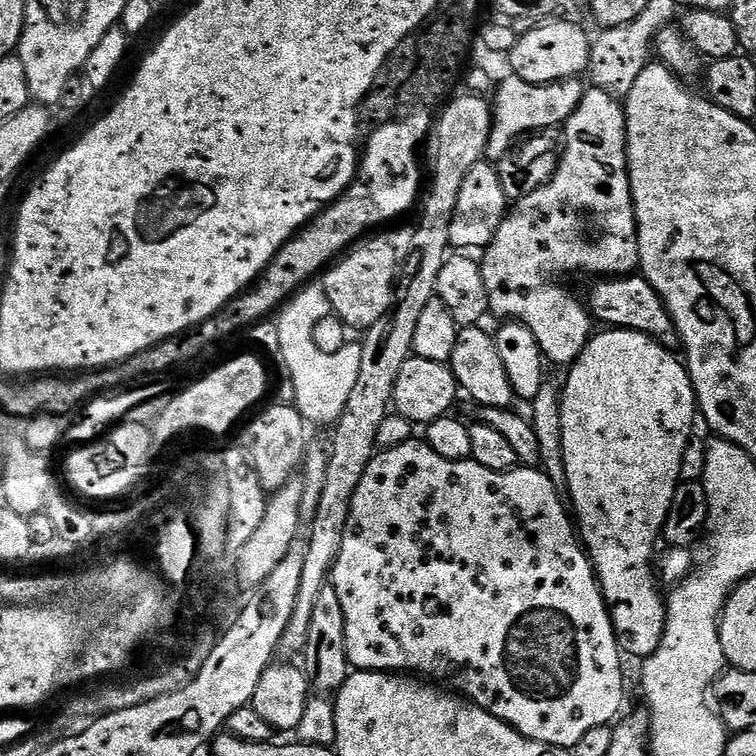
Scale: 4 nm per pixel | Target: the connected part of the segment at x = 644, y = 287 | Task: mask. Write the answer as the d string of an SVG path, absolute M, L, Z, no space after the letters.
M640 274L615 278L600 278L595 281L592 293L586 296L586 307L601 325L612 328L628 328L659 340L666 348L675 349L678 344L676 326L668 314L663 298L652 289L651 284Z

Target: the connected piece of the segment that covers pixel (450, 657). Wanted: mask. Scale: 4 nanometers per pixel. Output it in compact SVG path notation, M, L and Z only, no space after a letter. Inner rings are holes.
M409 442L377 451L366 466L366 474L362 474L362 482L358 482L358 490L354 490L354 502L350 506L342 550L330 577L338 594L338 602L342 602L349 665L362 672L399 673L403 670L439 682L453 693L485 708L491 716L510 725L527 740L549 744L558 750L572 748L574 742L579 742L588 731L598 726L611 725L621 715L620 707L624 704L624 668L620 665L620 642L616 638L608 605L604 603L604 596L600 592L600 584L596 581L592 561L574 531L573 517L565 501L564 504L560 501L563 500L562 494L554 482L550 482L548 475L540 468L517 466L509 472L495 472L486 470L486 466L471 458L447 460L442 458L442 454L434 454L427 442L416 443Z

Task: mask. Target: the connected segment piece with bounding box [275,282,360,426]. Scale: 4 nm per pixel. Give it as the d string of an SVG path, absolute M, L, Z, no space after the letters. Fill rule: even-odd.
M312 282L300 289L287 304L279 309L278 319L278 355L284 359L286 376L293 380L296 409L302 418L312 426L315 424L335 425L340 419L342 410L346 410L346 402L354 390L354 382L358 382L359 359L355 355L341 354L327 356L318 350L314 342L314 326L322 322L322 318L332 315L330 298L326 298L323 287Z

